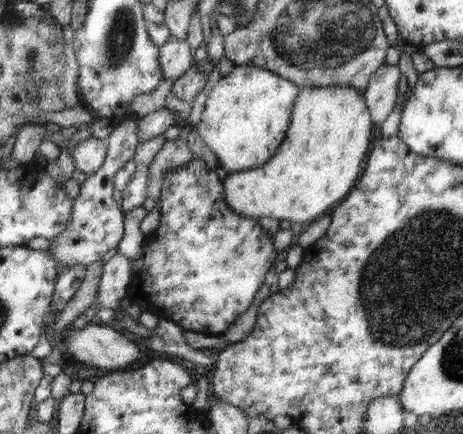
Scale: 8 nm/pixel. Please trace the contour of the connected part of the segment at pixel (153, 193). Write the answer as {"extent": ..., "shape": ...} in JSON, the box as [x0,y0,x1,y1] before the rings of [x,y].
{"extent":[147,136,194,199],"shape":[[[185,136],[175,139],[175,141],[165,141],[153,163],[148,166],[147,197],[157,199],[161,195],[166,175],[173,173],[177,167],[189,163],[194,159],[193,155]]]}

